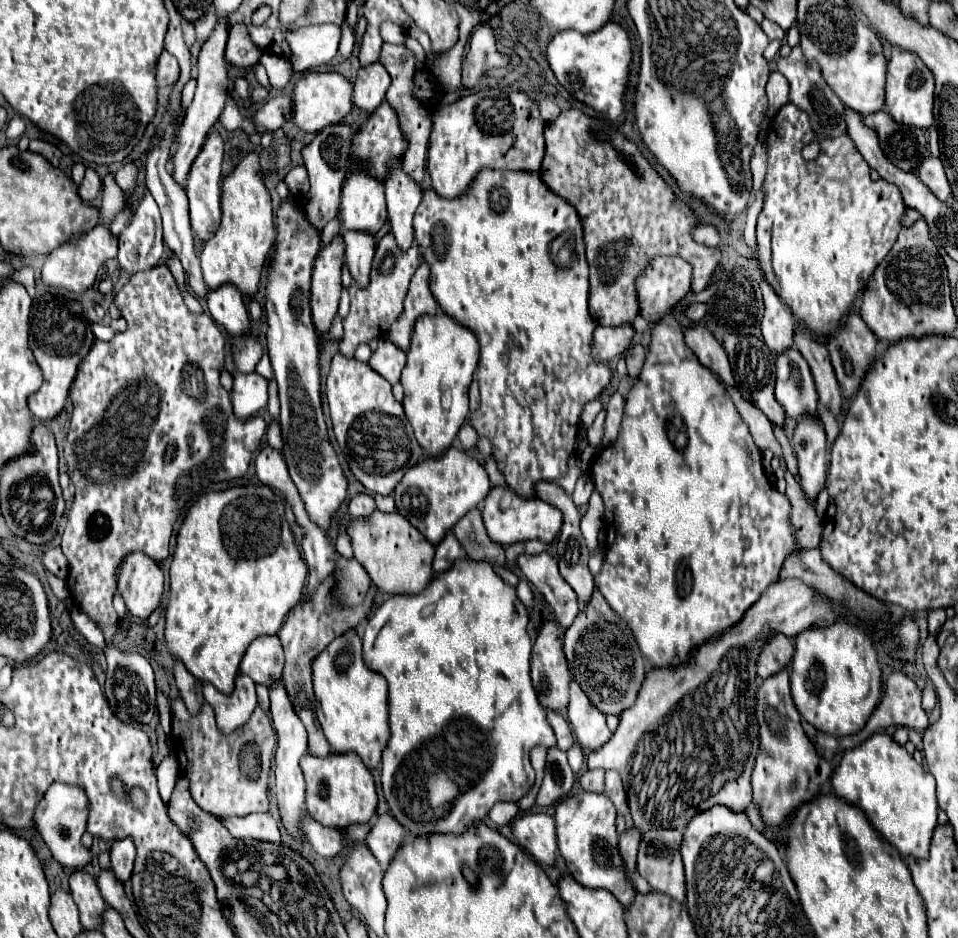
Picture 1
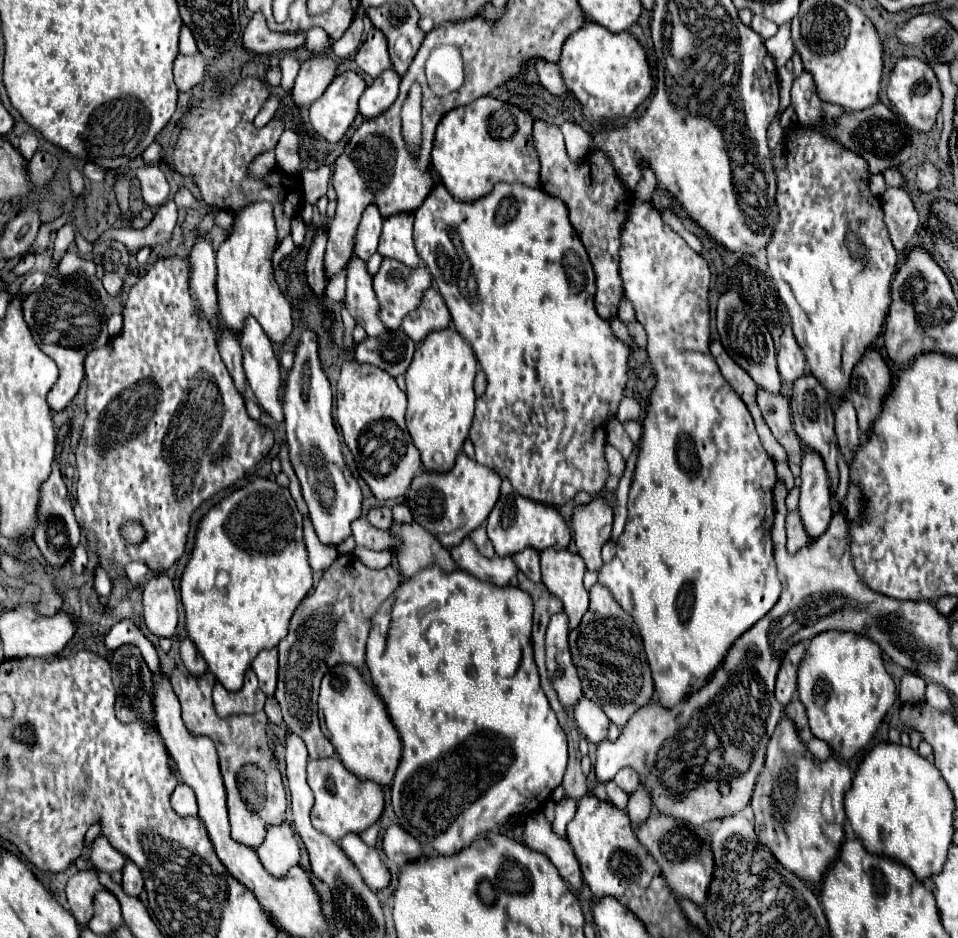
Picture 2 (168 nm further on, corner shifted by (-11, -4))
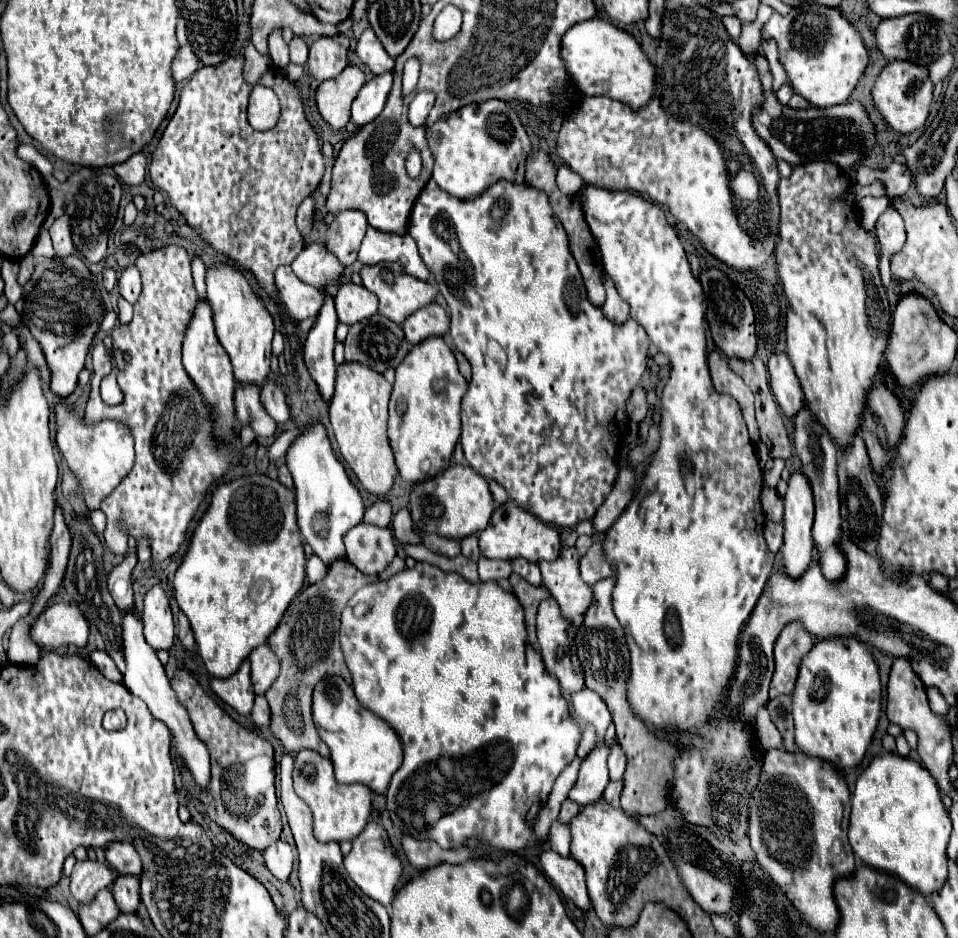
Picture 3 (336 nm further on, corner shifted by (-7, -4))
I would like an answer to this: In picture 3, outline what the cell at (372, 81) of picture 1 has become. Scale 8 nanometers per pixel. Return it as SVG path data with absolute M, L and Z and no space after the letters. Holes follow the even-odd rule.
M388 72L374 76L370 82L362 86L356 100L352 102L352 120L358 128L380 116L386 98L390 94L390 88L392 88L392 74Z

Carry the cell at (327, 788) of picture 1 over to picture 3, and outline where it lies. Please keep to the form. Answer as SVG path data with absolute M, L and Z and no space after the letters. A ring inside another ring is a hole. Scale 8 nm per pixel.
M302 750L296 754L294 764L294 788L296 794L310 806L314 814L314 836L320 842L354 840L368 824L372 810L372 790L364 784L340 784L334 778L334 766L330 758L322 758L314 750Z

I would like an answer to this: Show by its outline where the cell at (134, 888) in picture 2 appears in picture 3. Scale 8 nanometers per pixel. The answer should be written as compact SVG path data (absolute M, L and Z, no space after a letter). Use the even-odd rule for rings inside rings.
M118 876L112 888L114 900L120 908L120 912L128 914L128 912L136 912L138 904L140 904L140 880L138 876Z

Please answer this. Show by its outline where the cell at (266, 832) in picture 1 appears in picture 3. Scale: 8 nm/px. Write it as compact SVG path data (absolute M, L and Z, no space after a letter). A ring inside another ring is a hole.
M276 840L264 850L266 866L278 880L288 880L294 868L294 846L286 840Z

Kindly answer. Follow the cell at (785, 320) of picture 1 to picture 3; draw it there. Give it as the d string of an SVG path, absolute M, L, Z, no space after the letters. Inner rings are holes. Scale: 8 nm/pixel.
M786 352L772 354L772 358L768 360L768 374L770 374L772 392L776 396L776 402L782 408L782 412L786 416L794 416L804 406L804 396L802 396L798 376L796 376Z

